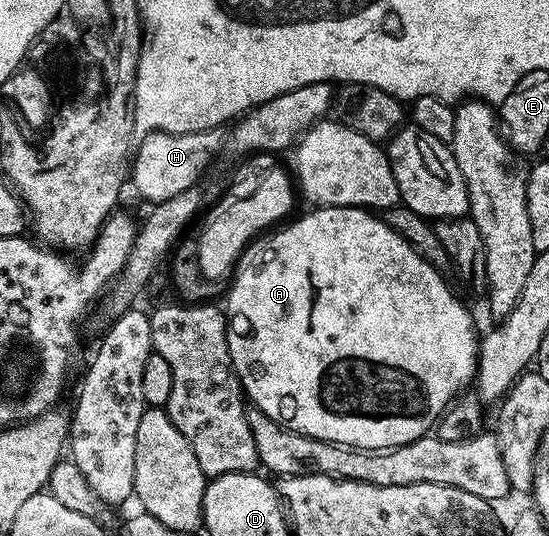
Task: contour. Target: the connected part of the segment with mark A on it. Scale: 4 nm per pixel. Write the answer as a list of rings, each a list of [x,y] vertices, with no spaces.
[[[315,207],[310,211],[314,212],[299,220],[291,219],[282,226],[287,228],[279,227],[255,239],[238,257],[236,271],[232,276],[234,285],[230,288],[230,301],[224,304],[224,308],[228,313],[228,350],[234,363],[234,372],[242,384],[242,391],[253,407],[264,410],[264,414],[268,414],[268,418],[272,418],[277,424],[283,424],[294,432],[317,440],[379,450],[416,442],[437,425],[444,410],[450,406],[450,401],[465,389],[462,387],[469,380],[471,383],[475,379],[480,336],[479,333],[474,333],[474,320],[470,317],[469,310],[454,297],[448,281],[440,278],[434,267],[403,236],[389,228],[381,215],[364,208]]]

